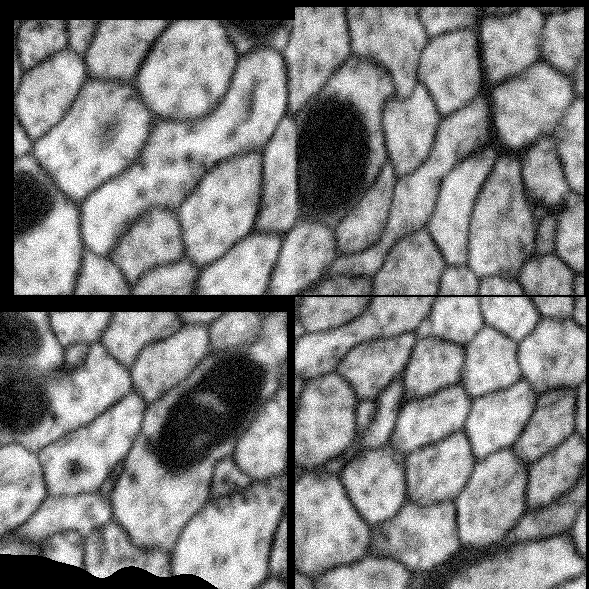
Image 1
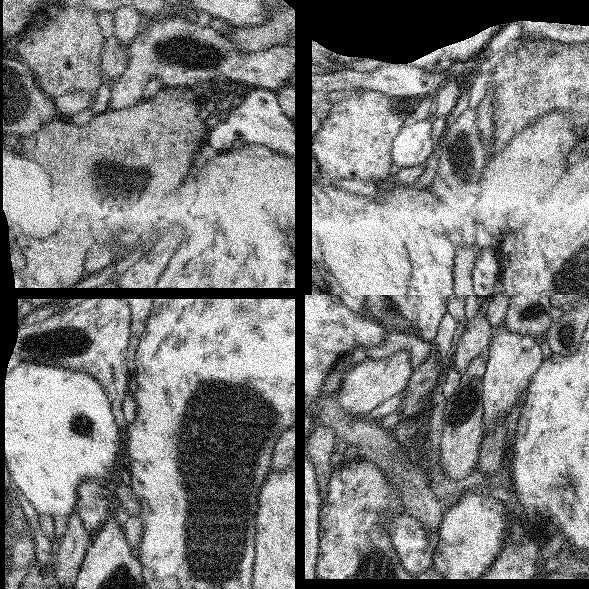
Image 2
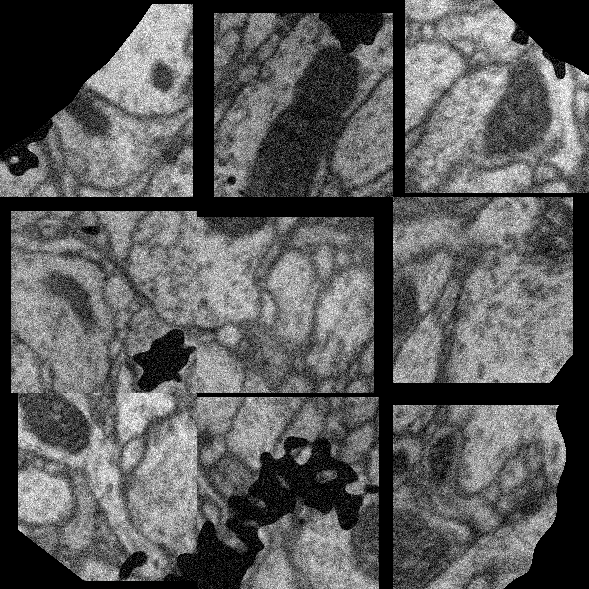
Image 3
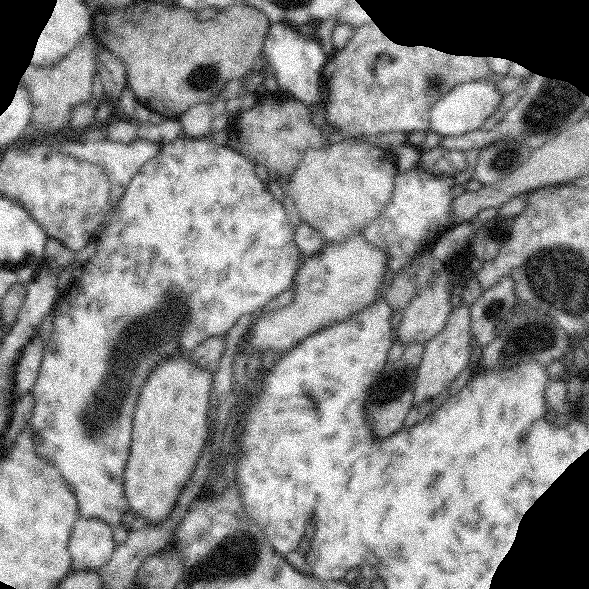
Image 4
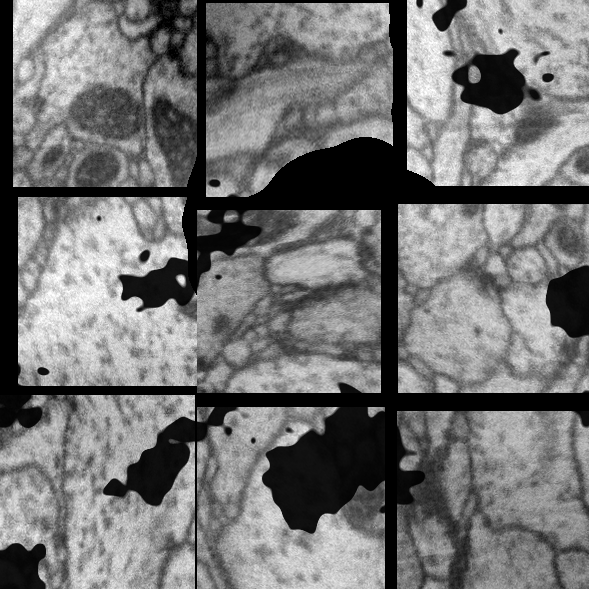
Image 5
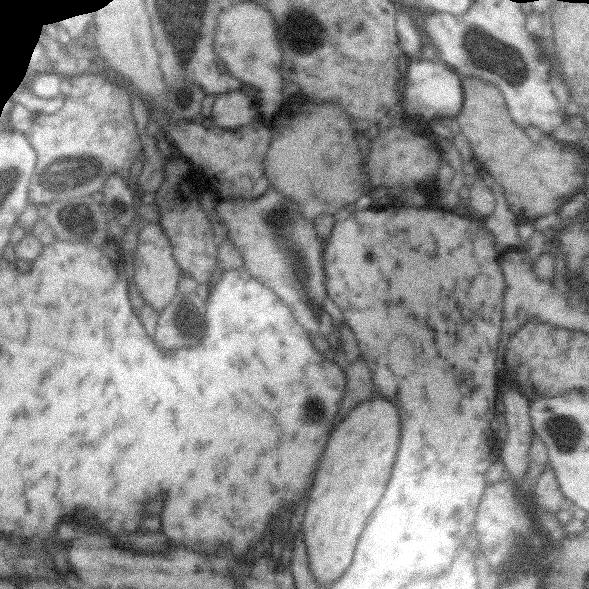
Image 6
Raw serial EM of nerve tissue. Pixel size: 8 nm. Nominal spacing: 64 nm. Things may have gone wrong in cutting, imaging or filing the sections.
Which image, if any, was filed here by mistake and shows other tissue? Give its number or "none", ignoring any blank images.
1

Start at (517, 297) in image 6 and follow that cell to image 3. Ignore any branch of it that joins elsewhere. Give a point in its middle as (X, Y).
(120, 221)

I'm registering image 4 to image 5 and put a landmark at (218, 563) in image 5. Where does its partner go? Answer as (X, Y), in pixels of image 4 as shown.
(220, 385)

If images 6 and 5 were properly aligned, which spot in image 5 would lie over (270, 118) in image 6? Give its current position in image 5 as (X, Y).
(497, 279)

